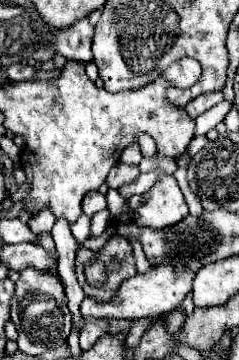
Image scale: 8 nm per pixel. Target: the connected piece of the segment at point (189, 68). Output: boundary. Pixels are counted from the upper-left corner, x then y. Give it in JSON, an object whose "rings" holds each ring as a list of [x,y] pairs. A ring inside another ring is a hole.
{"rings":[[[181,58],[179,62],[171,64],[165,72],[163,72],[163,80],[169,82],[171,86],[179,88],[179,90],[185,90],[185,88],[191,88],[201,76],[201,66],[197,64],[197,60],[193,58]]]}

